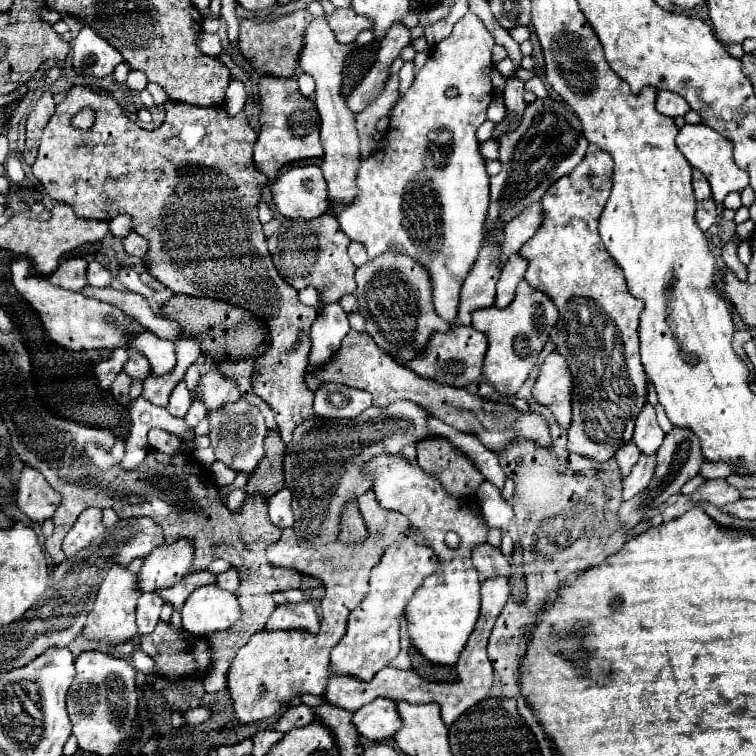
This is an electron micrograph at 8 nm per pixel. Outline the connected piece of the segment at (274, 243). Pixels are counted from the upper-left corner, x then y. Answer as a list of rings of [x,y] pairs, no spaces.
[[[324,214],[318,216],[316,220],[282,220],[282,226],[276,234],[272,234],[268,238],[268,250],[272,256],[272,262],[276,266],[276,270],[280,272],[280,276],[284,276],[284,280],[294,288],[294,290],[304,290],[306,286],[314,286],[318,290],[318,300],[322,304],[332,304],[338,302],[342,296],[346,294],[354,294],[356,286],[354,286],[354,264],[348,258],[348,244],[350,238],[344,236],[344,232],[340,230],[338,220],[332,214]]]

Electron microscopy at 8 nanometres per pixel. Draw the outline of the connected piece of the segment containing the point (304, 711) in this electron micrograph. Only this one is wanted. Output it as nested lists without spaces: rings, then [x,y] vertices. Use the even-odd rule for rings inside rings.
[[[298,704],[298,706],[288,708],[288,712],[282,714],[282,718],[280,718],[278,724],[276,724],[276,732],[286,734],[286,732],[290,732],[292,728],[308,726],[312,720],[314,720],[312,710],[310,710],[308,706],[304,706],[304,704]]]

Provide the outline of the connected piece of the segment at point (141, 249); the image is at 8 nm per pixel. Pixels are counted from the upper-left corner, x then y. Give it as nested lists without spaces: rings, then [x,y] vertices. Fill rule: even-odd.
[[[130,232],[130,234],[124,238],[124,250],[126,250],[128,254],[132,254],[132,256],[142,258],[142,256],[146,254],[146,250],[148,250],[148,242],[146,242],[140,234]]]

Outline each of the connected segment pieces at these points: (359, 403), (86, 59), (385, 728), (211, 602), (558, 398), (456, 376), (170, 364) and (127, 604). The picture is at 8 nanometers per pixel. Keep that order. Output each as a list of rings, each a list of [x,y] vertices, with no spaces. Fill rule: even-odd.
[[[324,384],[314,392],[314,412],[328,418],[356,418],[372,404],[370,392],[344,388],[340,384]]]
[[[88,26],[80,30],[72,44],[72,66],[80,76],[110,76],[120,62],[124,62],[120,52],[116,52],[104,38],[96,36]]]
[[[376,698],[354,712],[352,724],[360,736],[368,740],[384,740],[392,738],[400,728],[400,718],[390,698]]]
[[[208,584],[190,594],[182,608],[182,628],[194,636],[228,630],[240,620],[240,604],[232,592]]]
[[[556,352],[548,354],[544,364],[540,366],[538,380],[532,388],[532,396],[536,404],[548,406],[560,428],[568,428],[572,420],[572,404],[568,400],[568,392],[572,390],[572,376],[568,376],[568,368],[564,368],[564,360],[556,356]]]
[[[452,326],[450,332],[446,334],[436,334],[432,336],[432,342],[428,342],[428,348],[412,362],[396,358],[400,364],[412,368],[418,376],[430,378],[430,380],[440,380],[442,384],[464,388],[466,384],[474,382],[482,374],[482,362],[484,354],[488,350],[488,340],[482,332],[474,330],[472,326]]]
[[[122,324],[120,326],[126,334],[128,348],[142,354],[152,368],[152,374],[162,376],[172,372],[176,366],[176,346],[170,340],[156,336],[152,330],[144,328],[142,324]]]
[[[114,564],[100,586],[92,612],[88,614],[88,620],[84,626],[84,638],[106,644],[106,646],[124,644],[138,638],[138,626],[136,626],[136,600],[138,598],[140,598],[140,592],[136,590],[136,574],[120,564]]]

